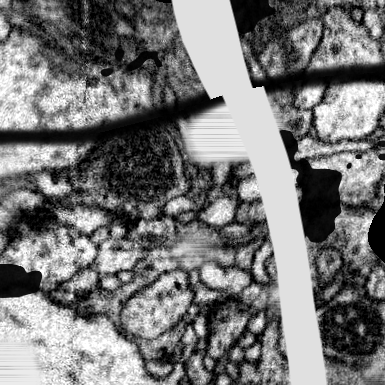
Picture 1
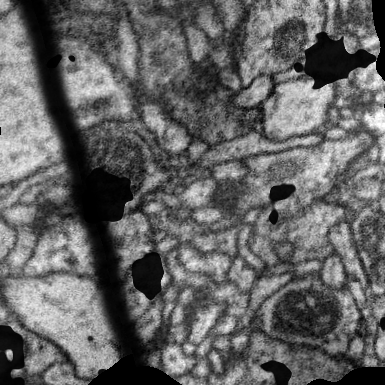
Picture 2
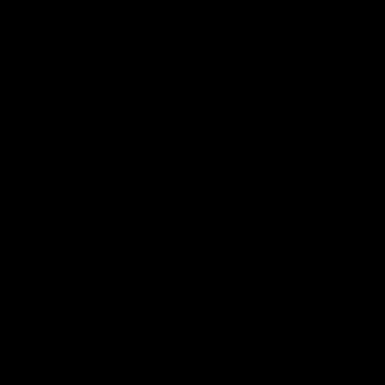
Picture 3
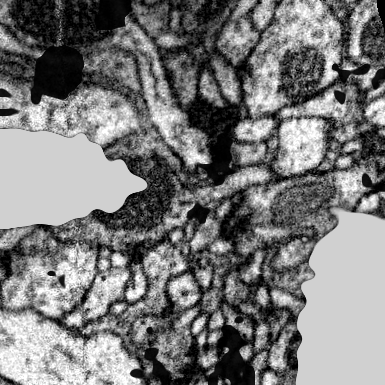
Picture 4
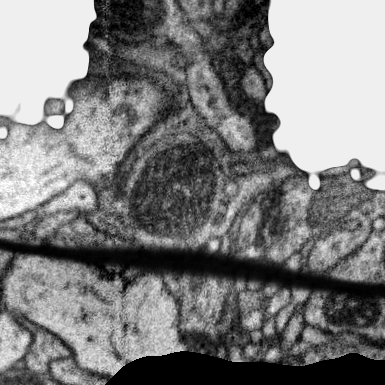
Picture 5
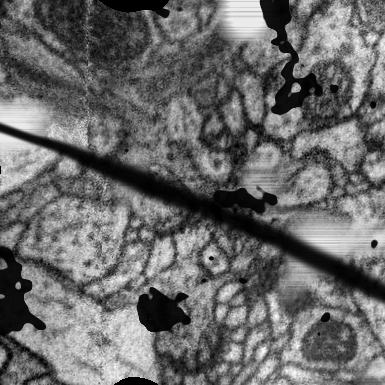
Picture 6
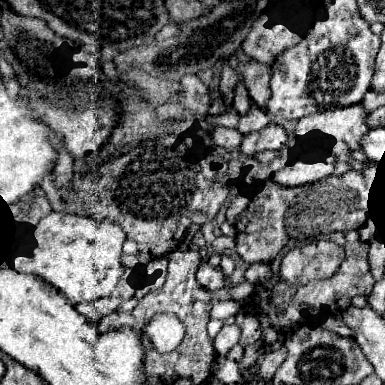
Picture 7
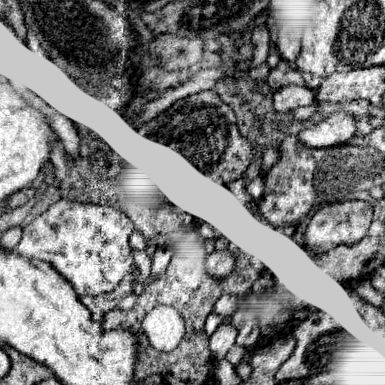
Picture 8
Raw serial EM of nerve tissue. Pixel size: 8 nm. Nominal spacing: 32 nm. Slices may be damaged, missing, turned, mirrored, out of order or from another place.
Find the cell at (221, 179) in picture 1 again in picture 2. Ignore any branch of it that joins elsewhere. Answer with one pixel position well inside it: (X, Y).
(197, 149)

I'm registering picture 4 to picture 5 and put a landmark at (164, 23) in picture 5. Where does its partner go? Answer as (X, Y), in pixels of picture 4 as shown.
(119, 38)

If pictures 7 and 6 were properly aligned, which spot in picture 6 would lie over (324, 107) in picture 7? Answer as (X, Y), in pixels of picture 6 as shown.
(317, 126)

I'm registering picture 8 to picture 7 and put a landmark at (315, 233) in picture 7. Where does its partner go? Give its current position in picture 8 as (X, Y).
(344, 192)

